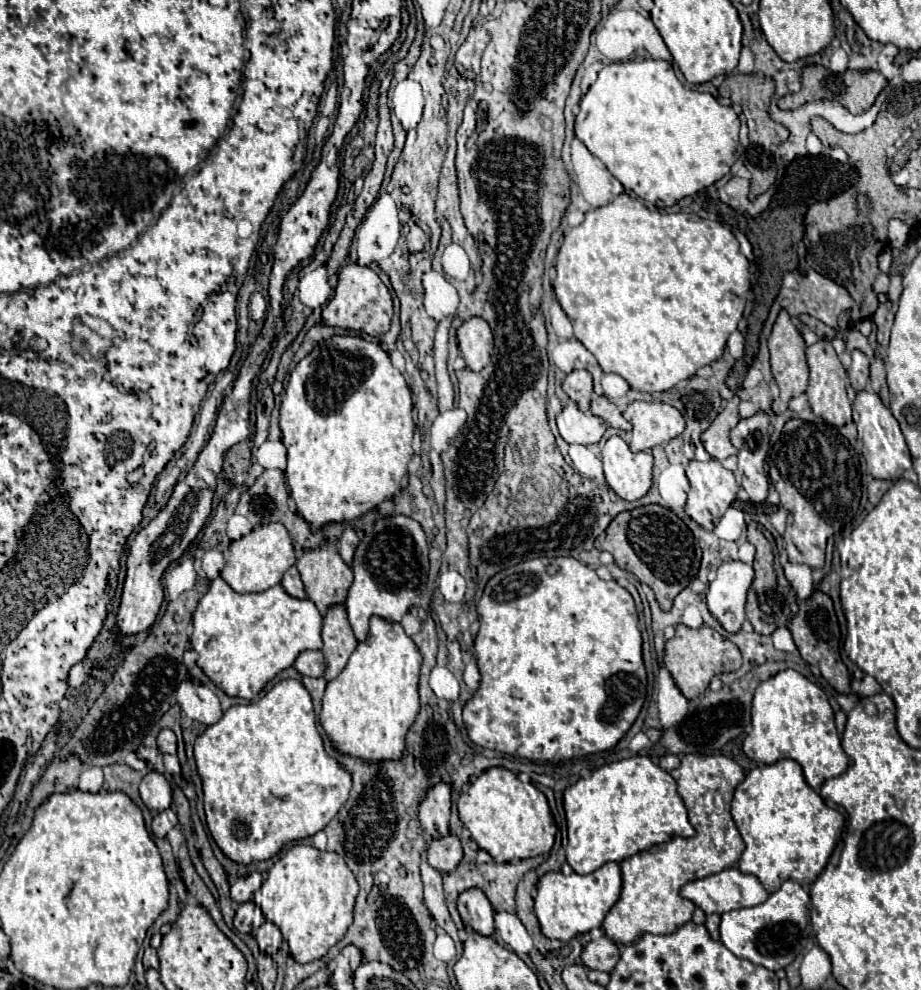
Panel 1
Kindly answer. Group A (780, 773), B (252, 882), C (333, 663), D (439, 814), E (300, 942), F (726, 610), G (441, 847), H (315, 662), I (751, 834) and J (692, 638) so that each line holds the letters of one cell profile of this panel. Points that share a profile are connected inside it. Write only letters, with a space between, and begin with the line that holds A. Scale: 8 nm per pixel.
A I
B
C
D
E
F
G
H
J

